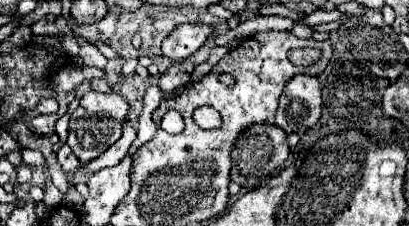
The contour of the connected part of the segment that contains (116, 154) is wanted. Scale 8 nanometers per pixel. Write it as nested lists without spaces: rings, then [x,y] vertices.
[[[127,118],[125,120],[125,124],[123,124],[123,134],[121,134],[121,138],[105,152],[105,154],[101,154],[99,158],[95,158],[91,164],[87,164],[85,168],[79,168],[79,172],[97,172],[97,170],[101,170],[101,168],[107,168],[107,166],[115,166],[125,154],[127,154],[127,150],[129,150],[129,146],[133,144],[133,140],[137,138],[137,130],[131,126],[131,120]]]

